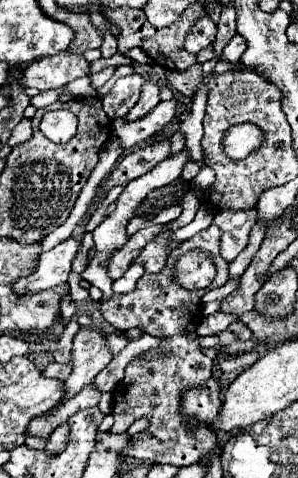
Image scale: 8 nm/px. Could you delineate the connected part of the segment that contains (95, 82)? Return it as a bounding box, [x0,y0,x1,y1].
[90,67,116,89]

